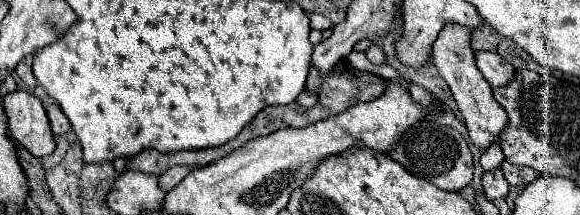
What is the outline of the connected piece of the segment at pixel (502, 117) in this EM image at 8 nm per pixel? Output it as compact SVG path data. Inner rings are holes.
M446 23L438 35L438 39L432 45L432 65L438 69L440 77L444 77L444 81L448 83L452 97L464 117L470 141L478 147L478 149L486 149L488 145L496 143L500 131L506 127L508 123L508 115L506 111L498 105L498 101L492 95L492 87L488 85L488 81L482 77L482 73L476 69L476 61L474 61L474 51L470 47L470 37L472 31L466 29L464 25L454 25L454 23Z

